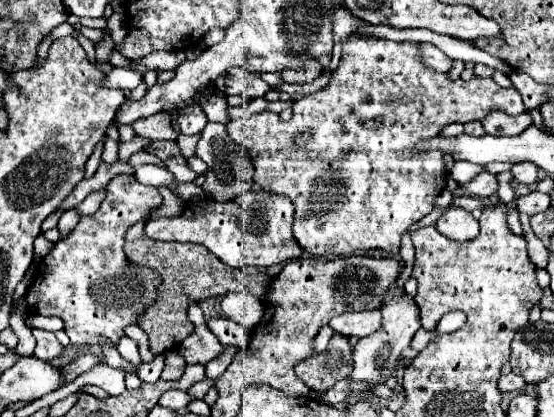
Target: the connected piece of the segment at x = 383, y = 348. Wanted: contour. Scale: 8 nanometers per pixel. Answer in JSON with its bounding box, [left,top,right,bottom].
[350,294,422,386]

